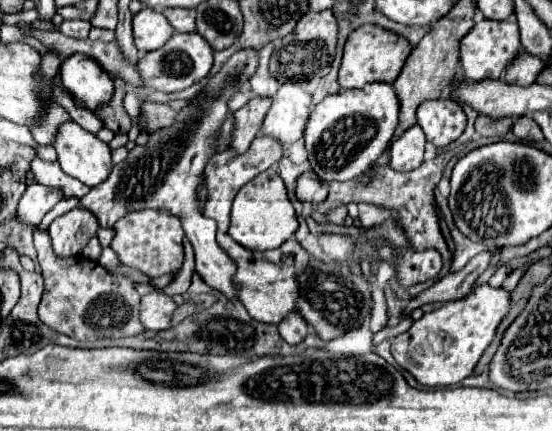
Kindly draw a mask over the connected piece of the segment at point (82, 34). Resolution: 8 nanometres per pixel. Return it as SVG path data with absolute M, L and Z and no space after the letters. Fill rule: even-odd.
M64 20L60 24L60 32L64 36L70 36L70 38L88 38L88 30L90 30L90 22L86 20Z

